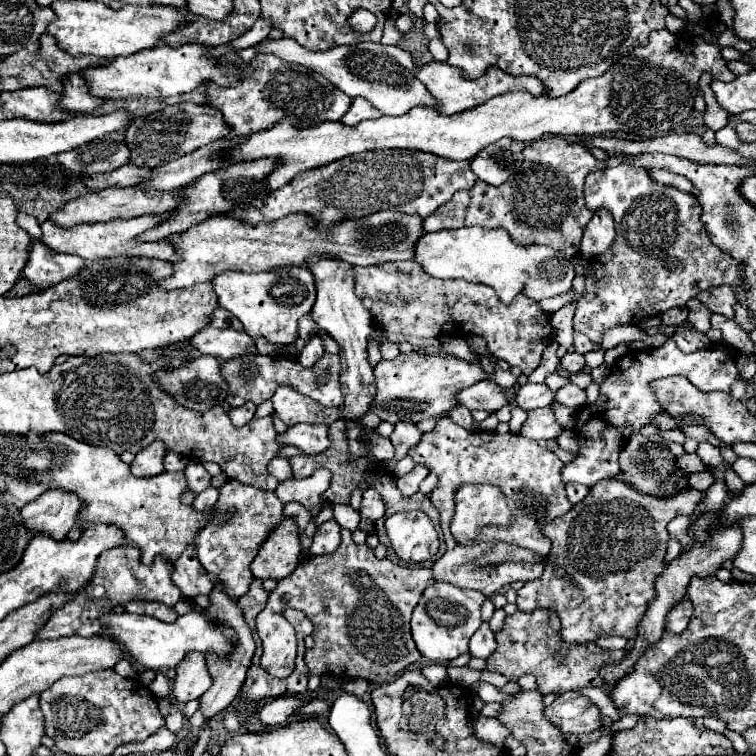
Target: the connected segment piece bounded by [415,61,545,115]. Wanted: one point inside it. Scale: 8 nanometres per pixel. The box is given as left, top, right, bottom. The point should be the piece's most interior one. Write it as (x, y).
(454, 93)

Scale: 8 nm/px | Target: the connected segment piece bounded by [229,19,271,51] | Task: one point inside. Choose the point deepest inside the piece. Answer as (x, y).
(259, 31)

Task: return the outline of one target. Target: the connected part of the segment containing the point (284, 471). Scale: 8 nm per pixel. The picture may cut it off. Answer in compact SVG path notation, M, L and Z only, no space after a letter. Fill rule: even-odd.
M281 457L271 459L271 461L269 461L269 465L267 465L267 471L269 471L269 475L273 475L273 477L275 477L275 479L279 479L279 481L285 481L285 479L289 479L289 477L291 477L289 461L287 461L287 459L281 459Z

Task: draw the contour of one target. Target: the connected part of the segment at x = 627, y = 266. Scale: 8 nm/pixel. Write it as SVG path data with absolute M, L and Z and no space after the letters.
M615 165L615 167L607 167L603 171L595 171L591 173L587 179L585 179L585 201L587 201L587 207L589 209L605 209L613 215L615 219L615 227L617 227L617 239L613 243L613 247L605 253L605 255L597 255L591 259L591 275L587 275L587 287L585 287L585 295L579 299L579 305L577 305L577 311L575 311L575 317L573 317L573 327L581 333L585 333L589 337L591 343L599 345L603 341L603 333L607 329L613 329L613 327L619 327L619 325L629 325L629 323L637 323L639 319L643 317L651 317L651 315L659 315L671 307L685 307L687 301L691 301L693 297L697 297L701 291L707 291L707 289L713 289L713 287L719 287L719 285L729 285L729 287L739 287L743 283L743 277L741 277L741 261L737 261L735 257L723 253L707 235L703 223L701 223L701 203L697 201L695 195L689 195L689 193L681 193L677 189L671 189L671 187L665 187L665 185L659 185L655 183L645 169L639 169L635 165Z

